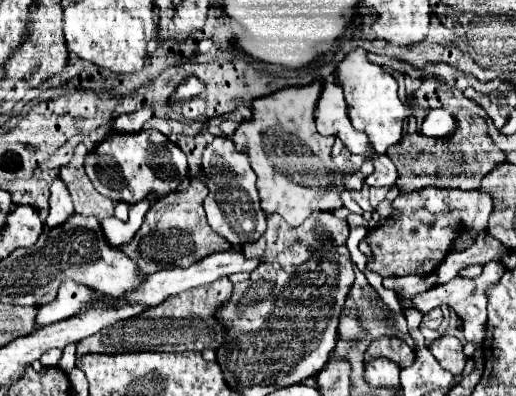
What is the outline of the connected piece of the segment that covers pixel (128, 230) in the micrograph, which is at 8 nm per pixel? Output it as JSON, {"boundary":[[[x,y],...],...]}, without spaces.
{"boundary":[[[147,195],[145,199],[137,201],[131,207],[131,211],[129,211],[129,219],[127,221],[121,221],[117,217],[103,219],[101,225],[103,225],[103,233],[105,233],[107,241],[111,241],[113,247],[119,247],[119,245],[127,243],[137,233],[137,229],[141,227],[141,221],[143,221],[143,217],[149,211],[149,207],[151,207],[153,201],[155,201],[153,195]]]}

